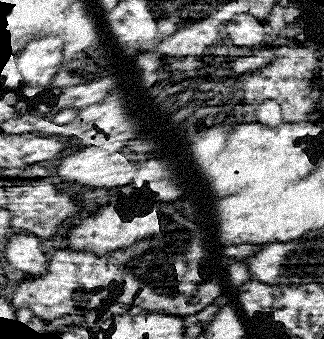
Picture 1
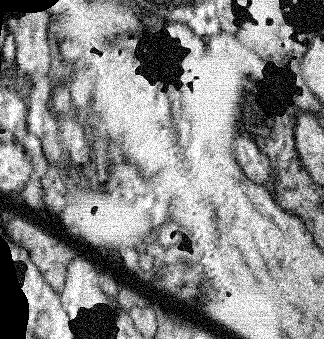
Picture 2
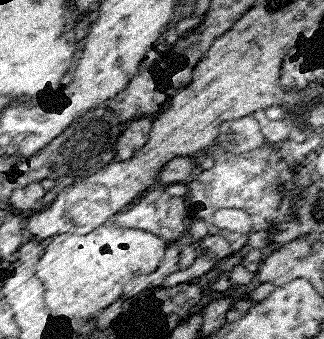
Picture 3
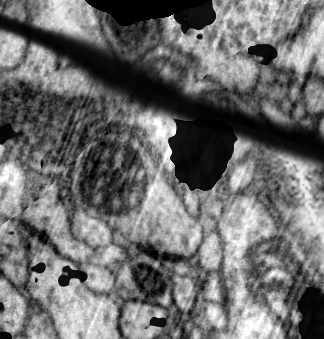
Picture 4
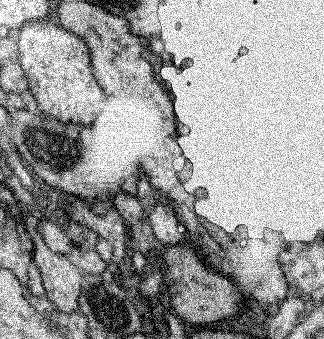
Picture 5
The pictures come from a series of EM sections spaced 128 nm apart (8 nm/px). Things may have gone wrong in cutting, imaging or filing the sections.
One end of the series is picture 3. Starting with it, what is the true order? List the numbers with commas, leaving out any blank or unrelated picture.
3, 2, 5, 1, 4

